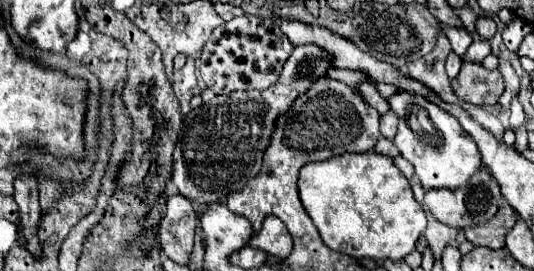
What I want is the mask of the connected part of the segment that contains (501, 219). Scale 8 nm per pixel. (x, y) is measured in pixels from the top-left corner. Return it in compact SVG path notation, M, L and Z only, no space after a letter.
M503 205L497 211L497 215L493 215L493 219L487 221L485 229L481 227L465 229L465 239L471 241L473 245L485 245L491 249L499 249L505 245L505 235L515 225L515 221L517 221L517 213L509 205Z

